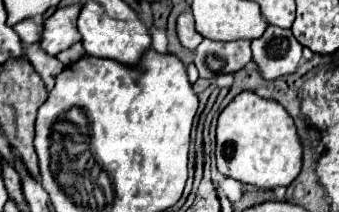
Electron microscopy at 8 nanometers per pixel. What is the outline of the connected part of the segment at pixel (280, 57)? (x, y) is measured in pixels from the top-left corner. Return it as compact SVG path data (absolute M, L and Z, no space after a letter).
M268 25L262 37L252 39L252 55L266 79L294 73L302 59L302 45L290 29Z

